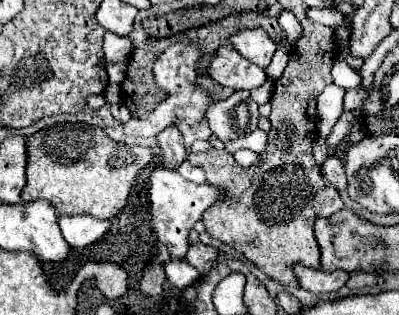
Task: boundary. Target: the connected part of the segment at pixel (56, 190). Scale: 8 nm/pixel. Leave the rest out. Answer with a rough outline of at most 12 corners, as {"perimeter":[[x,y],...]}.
{"perimeter":[[90,124],[28,138],[22,200],[106,220],[126,204],[144,146]]}

